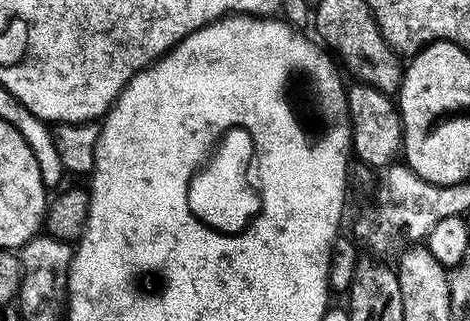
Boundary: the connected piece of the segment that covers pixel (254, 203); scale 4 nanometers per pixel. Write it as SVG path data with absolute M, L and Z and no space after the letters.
M228 123L224 131L212 135L212 143L204 143L200 159L192 163L188 179L184 179L184 207L188 207L188 215L192 215L204 231L212 231L212 235L220 235L220 239L240 239L240 235L248 235L248 231L260 223L260 215L264 215L264 179L260 179L260 175L264 175L264 171L260 171L256 135L252 135L244 123Z

